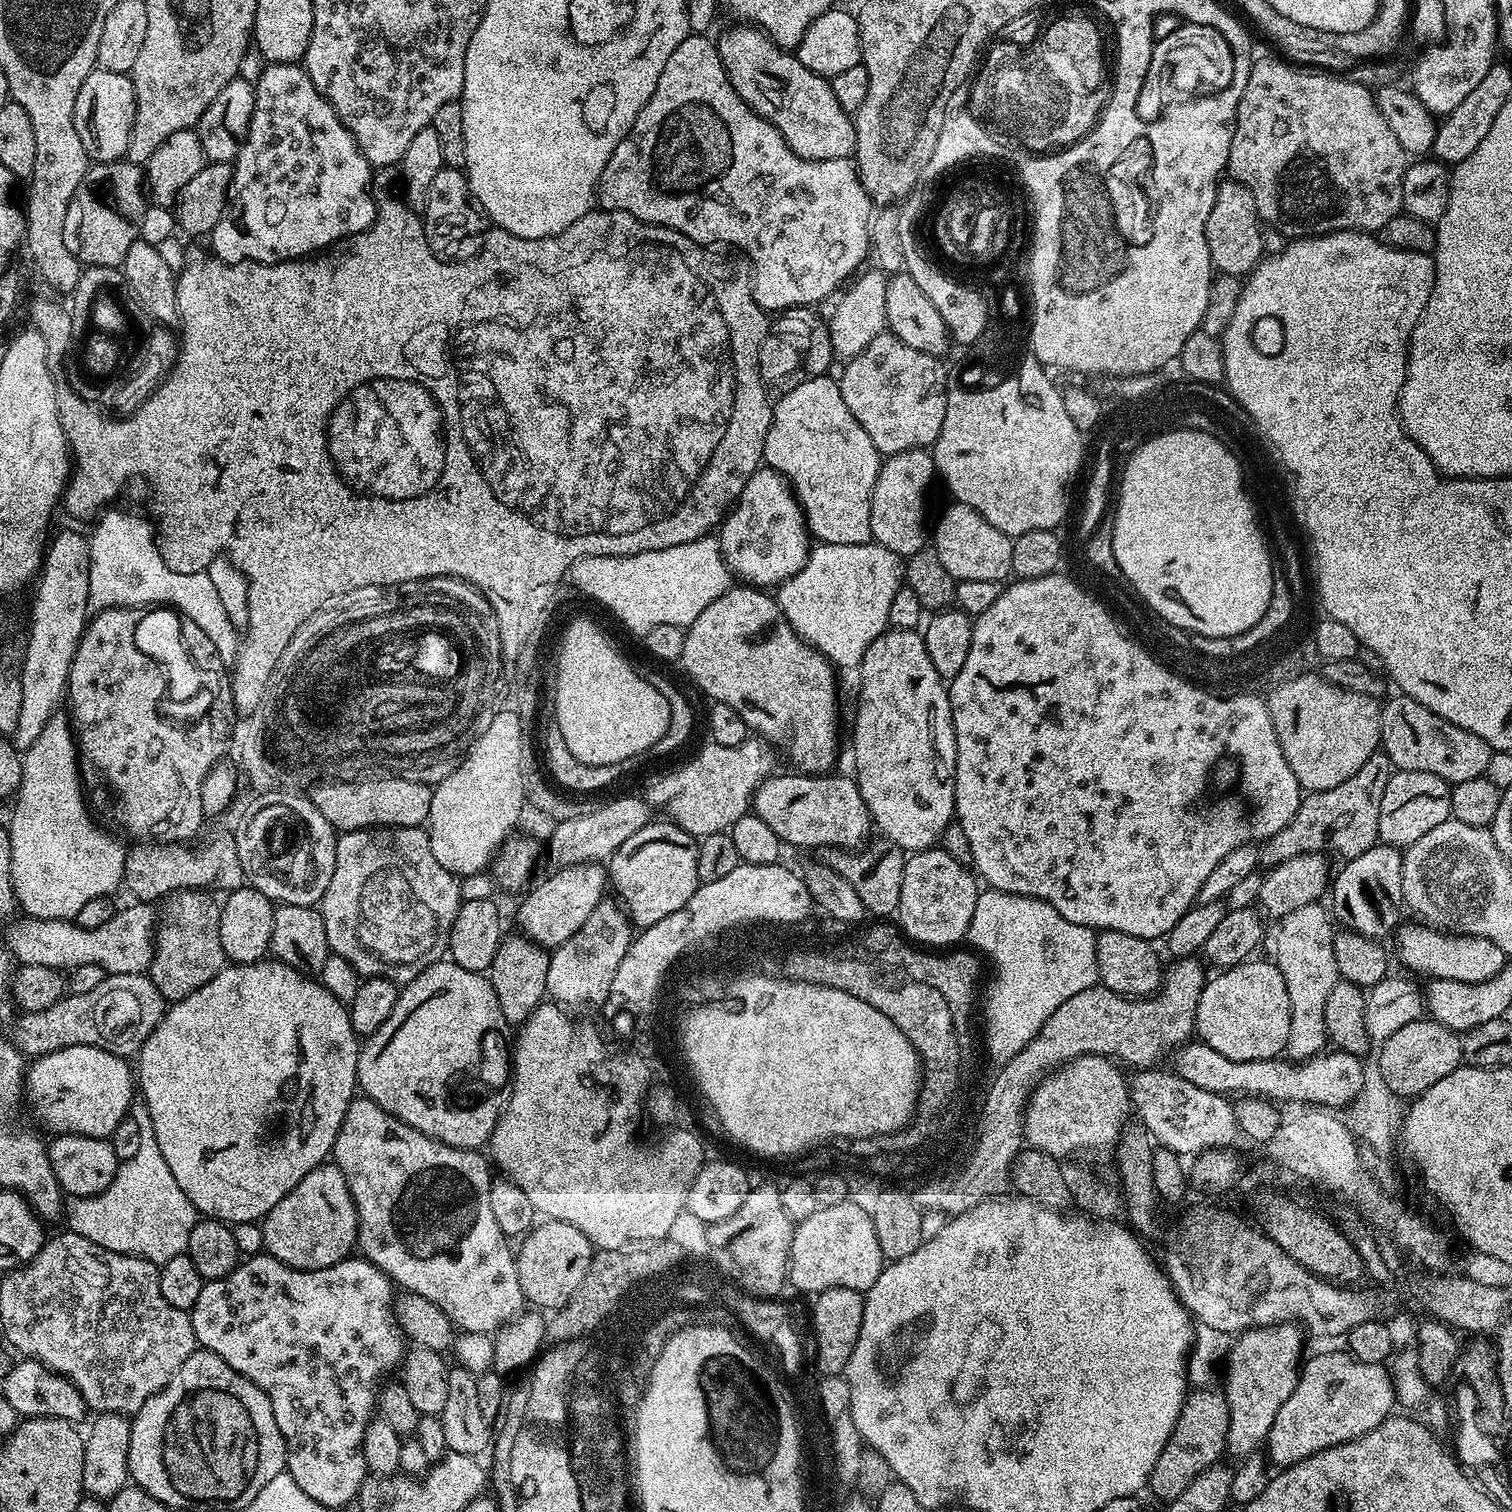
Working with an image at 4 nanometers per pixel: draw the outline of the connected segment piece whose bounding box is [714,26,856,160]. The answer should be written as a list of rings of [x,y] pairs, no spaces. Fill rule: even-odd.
[[[755,26],[728,28],[720,37],[715,37],[716,52],[734,90],[763,120],[769,120],[779,130],[782,138],[798,154],[807,160],[847,160],[856,150],[856,125],[853,117],[834,98],[832,85],[814,70],[806,70],[791,51],[777,46],[773,40]]]

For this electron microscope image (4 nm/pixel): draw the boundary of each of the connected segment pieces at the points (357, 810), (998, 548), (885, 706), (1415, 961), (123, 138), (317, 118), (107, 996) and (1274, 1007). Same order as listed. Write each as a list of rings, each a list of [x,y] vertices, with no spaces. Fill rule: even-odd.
[[[388,776],[384,780],[376,780],[373,784],[327,784],[321,782],[311,789],[310,798],[318,810],[322,810],[322,818],[330,822],[337,833],[353,832],[359,828],[418,828],[427,821],[430,814],[433,785],[400,780],[396,776]]]
[[[955,502],[949,505],[941,514],[940,521],[934,524],[934,547],[942,566],[946,566],[946,571],[956,581],[1007,581],[1012,576],[1010,554],[1013,537],[998,530],[998,526],[990,526],[990,522],[986,522],[978,510]]]
[[[892,628],[883,632],[866,650],[862,662],[858,666],[860,672],[860,705],[856,708],[856,721],[852,724],[852,760],[856,763],[854,779],[858,790],[862,794],[862,802],[866,802],[868,815],[877,832],[883,839],[894,842],[905,853],[923,852],[925,848],[931,848],[939,841],[940,836],[946,830],[946,826],[953,823],[956,815],[956,803],[954,802],[954,786],[956,785],[956,739],[954,738],[954,726],[952,725],[952,711],[948,701],[948,689],[945,680],[940,677],[938,670],[934,670],[934,662],[930,662],[930,654],[926,654],[924,637],[916,630],[902,630]]]
[[[1421,923],[1399,925],[1395,933],[1396,952],[1400,960],[1412,972],[1421,972],[1424,978],[1433,980],[1457,980],[1458,982],[1486,982],[1504,969],[1506,953],[1490,938],[1477,936],[1453,936],[1431,930]]]
[[[101,67],[88,75],[86,82],[82,82],[82,90],[78,90],[78,98],[74,98],[74,130],[78,130],[78,138],[82,138],[82,146],[86,146],[89,161],[109,164],[127,157],[135,113],[131,75]]]
[[[299,63],[268,64],[265,69],[265,72],[260,76],[260,81],[257,79],[254,84],[256,100],[252,104],[254,106],[254,114],[250,118],[248,137],[240,145],[240,153],[236,155],[235,161],[232,164],[233,185],[239,186],[239,184],[245,184],[245,188],[237,196],[235,193],[234,196],[235,203],[237,200],[241,204],[240,217],[237,220],[231,220],[231,218],[219,220],[210,234],[213,248],[211,248],[211,251],[217,260],[225,260],[227,264],[243,264],[245,262],[253,264],[278,264],[281,260],[296,262],[299,256],[310,255],[308,257],[311,257],[321,250],[331,249],[337,242],[343,242],[349,236],[356,236],[359,232],[364,232],[372,225],[376,217],[376,197],[372,190],[374,169],[362,154],[360,147],[357,146],[356,139],[352,137],[348,127],[338,118],[334,106],[330,106],[328,99],[314,86],[314,82],[310,78],[308,71]]]
[[[106,974],[102,982],[83,994],[71,993],[50,1006],[49,1010],[17,1015],[9,1029],[9,1039],[25,1056],[44,1056],[66,1046],[98,1046],[125,1058],[139,1053],[146,1038],[167,1011],[164,996],[149,975]]]
[[[1249,958],[1233,968],[1225,968],[1209,979],[1198,998],[1195,1035],[1199,1043],[1218,1050],[1234,1062],[1258,1062],[1277,1059],[1287,1049],[1290,1038],[1290,993],[1286,990],[1286,978],[1277,970],[1275,963]]]

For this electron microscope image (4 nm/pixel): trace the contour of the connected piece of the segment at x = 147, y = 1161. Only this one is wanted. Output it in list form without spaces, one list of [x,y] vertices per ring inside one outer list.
[[[140,1114],[135,1119],[141,1130],[138,1154],[121,1163],[114,1182],[106,1190],[96,1196],[77,1196],[67,1201],[67,1227],[106,1250],[141,1256],[159,1266],[189,1251],[198,1213],[190,1198],[182,1194],[182,1186],[178,1186],[174,1174],[170,1174],[170,1166],[166,1166],[166,1158],[158,1150],[158,1138],[154,1138],[154,1126],[147,1115]]]

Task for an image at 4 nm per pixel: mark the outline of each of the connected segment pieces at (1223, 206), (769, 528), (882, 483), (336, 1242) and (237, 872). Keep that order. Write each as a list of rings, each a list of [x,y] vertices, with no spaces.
[[[1221,179],[1216,189],[1214,210],[1210,210],[1210,218],[1206,218],[1206,242],[1210,246],[1213,269],[1226,276],[1247,277],[1265,255],[1261,229],[1262,221],[1254,206],[1254,194],[1236,180]]]
[[[767,466],[757,468],[750,482],[746,482],[740,499],[731,505],[719,525],[718,539],[729,569],[752,586],[783,584],[802,570],[810,551],[810,533],[792,485],[785,476]]]
[[[915,448],[887,457],[880,465],[870,502],[872,540],[902,558],[922,550],[930,540],[928,491],[932,488],[932,480],[936,479],[936,463],[932,461],[931,451]]]
[[[325,1162],[319,1168],[310,1170],[310,1174],[306,1174],[302,1182],[298,1182],[298,1186],[294,1186],[294,1190],[290,1190],[290,1194],[286,1194],[286,1198],[282,1198],[282,1202],[278,1202],[278,1206],[268,1212],[262,1221],[262,1227],[263,1251],[291,1268],[313,1272],[326,1266],[334,1266],[340,1260],[349,1259],[351,1252],[348,1251],[357,1247],[356,1204],[352,1201],[350,1186],[342,1170],[334,1162]]]
[[[235,839],[212,840],[205,848],[188,848],[187,843],[161,844],[159,842],[140,842],[127,849],[124,857],[124,883],[125,889],[133,892],[135,899],[140,902],[156,902],[156,899],[167,898],[181,890],[213,890],[221,888],[221,893],[233,892],[235,888],[245,887],[246,881],[242,862],[238,862],[238,850]]]

